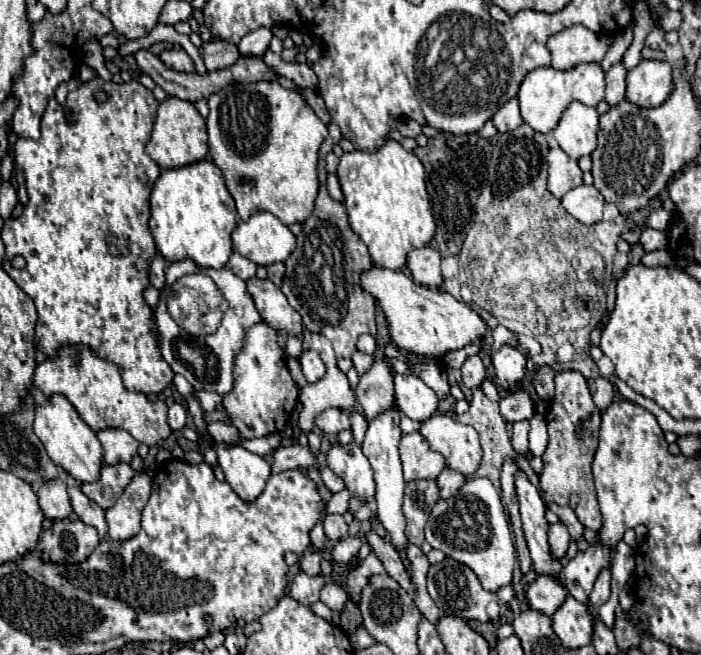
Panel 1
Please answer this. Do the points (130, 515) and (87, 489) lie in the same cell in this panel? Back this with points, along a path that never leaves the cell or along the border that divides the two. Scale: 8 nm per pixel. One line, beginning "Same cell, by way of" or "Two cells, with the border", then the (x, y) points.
Two cells, with the border (106, 511), (109, 508), (112, 508), (117, 503), (117, 500), (123, 495), (123, 492), (125, 491), (127, 484), (131, 482), (133, 476), (136, 473)

